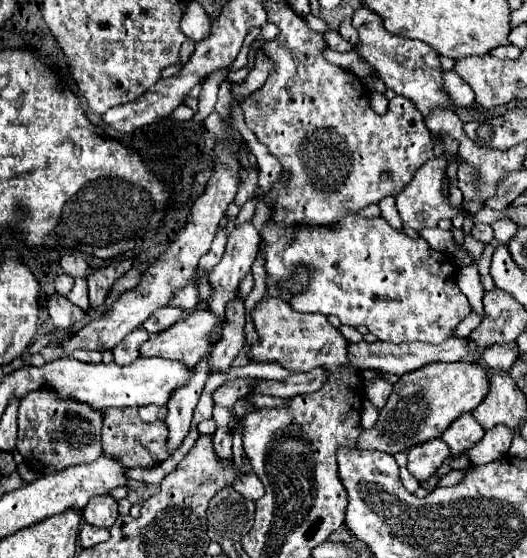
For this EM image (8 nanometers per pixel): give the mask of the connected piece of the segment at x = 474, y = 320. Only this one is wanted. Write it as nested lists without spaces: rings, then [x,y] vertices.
[[[473,310],[473,312],[471,312],[471,314],[469,314],[469,316],[467,316],[459,326],[457,326],[457,330],[455,330],[453,334],[455,334],[455,336],[469,336],[469,334],[479,326],[481,318],[483,318],[483,316],[477,314],[477,312]]]

